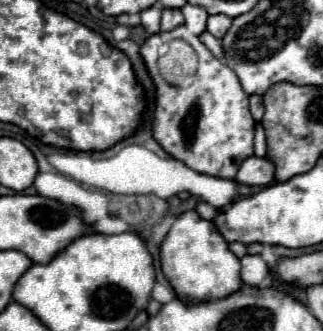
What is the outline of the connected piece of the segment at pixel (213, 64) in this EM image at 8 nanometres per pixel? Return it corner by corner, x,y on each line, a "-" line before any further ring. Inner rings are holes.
179,26
171,32
157,32
141,44
141,58
147,66
151,80
155,82
155,112
151,122
153,138
161,148
187,164
191,170
215,178
233,180
241,162
253,156
253,128
255,120
249,112
249,96
243,92
235,72
217,60
199,36
187,32
185,26
-
183,38
193,46
199,56
199,68
195,80
189,88
177,88
167,84
157,70
157,48
169,40

